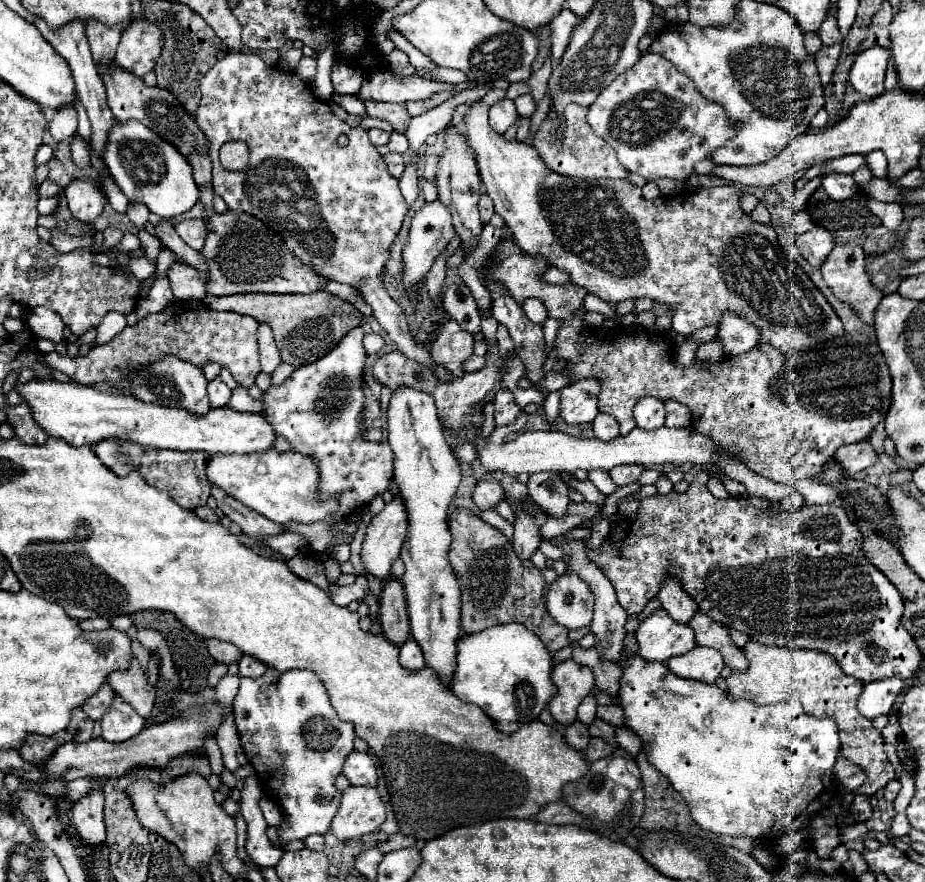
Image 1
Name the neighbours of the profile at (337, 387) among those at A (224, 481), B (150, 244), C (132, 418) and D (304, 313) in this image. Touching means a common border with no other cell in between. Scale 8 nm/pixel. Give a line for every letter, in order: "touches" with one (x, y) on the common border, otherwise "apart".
A: touches (318, 493)
B: apart
C: touches (270, 424)
D: touches (331, 350)

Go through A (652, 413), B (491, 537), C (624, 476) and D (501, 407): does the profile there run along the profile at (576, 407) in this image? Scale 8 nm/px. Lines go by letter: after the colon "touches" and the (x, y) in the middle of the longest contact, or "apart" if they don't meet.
A: apart
B: apart
C: apart
D: apart

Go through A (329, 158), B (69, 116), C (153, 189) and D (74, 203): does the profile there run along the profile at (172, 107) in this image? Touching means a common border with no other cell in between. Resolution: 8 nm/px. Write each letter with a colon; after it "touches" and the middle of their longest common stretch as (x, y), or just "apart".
A: touches (203, 133)
B: apart
C: touches (158, 135)
D: apart

